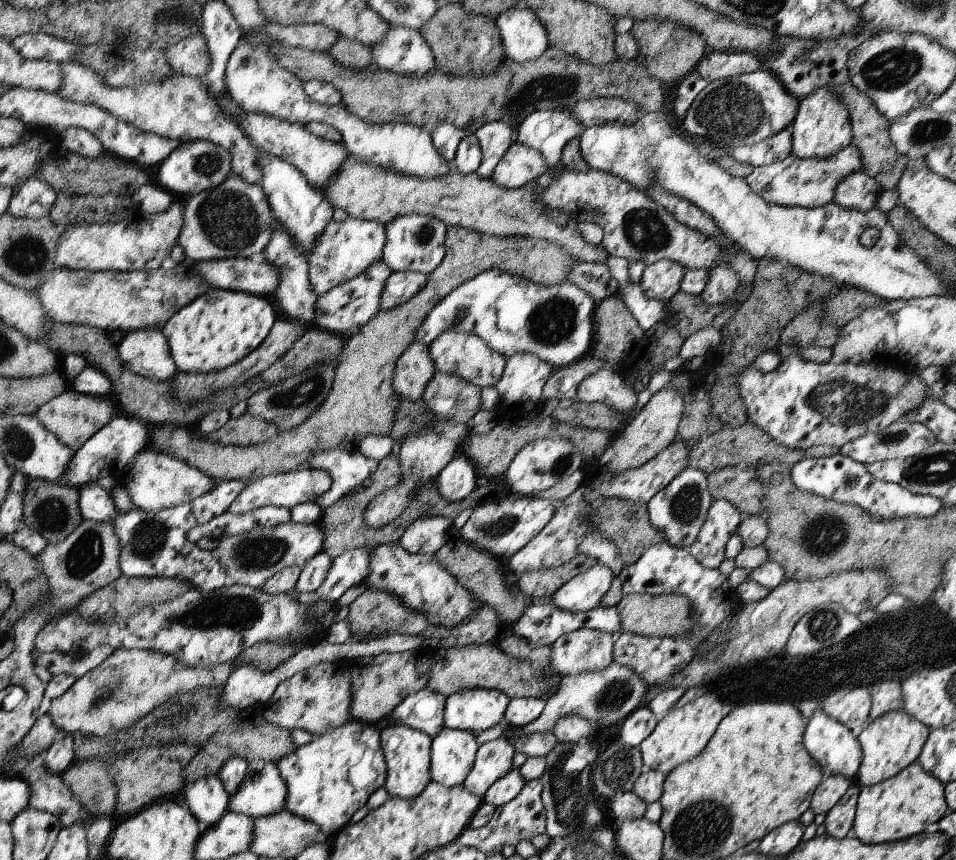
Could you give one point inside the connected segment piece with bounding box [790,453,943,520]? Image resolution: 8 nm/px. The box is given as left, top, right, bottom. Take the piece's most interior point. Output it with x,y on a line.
837,477

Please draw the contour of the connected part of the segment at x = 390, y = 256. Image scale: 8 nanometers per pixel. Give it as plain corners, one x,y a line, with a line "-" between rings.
411,214
395,218
385,227
386,246
382,259
392,272
414,271
430,274
445,255
445,240
448,227
442,220
431,216

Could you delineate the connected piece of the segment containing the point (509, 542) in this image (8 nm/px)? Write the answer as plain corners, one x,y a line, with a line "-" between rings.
505,495
501,499
484,502
475,507
456,536
476,550
489,552
494,558
500,560
511,558
518,550
522,550
522,547
526,546
532,538
536,538
540,534
540,531
554,516
558,505
559,502
531,496
516,496
515,500
510,500
510,497

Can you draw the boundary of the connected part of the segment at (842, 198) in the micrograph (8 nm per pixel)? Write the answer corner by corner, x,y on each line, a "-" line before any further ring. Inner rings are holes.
864,171
848,174
838,188
834,190
834,203
842,208
870,212
877,208
876,200
883,192
883,188

